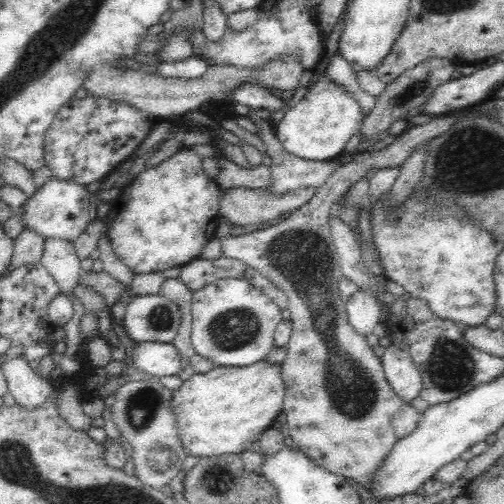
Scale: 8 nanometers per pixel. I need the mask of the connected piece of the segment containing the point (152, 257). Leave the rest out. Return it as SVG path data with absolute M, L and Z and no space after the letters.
M184 146L173 156L158 166L141 172L120 196L112 201L110 215L105 219L105 234L111 241L116 258L136 274L162 272L173 266L182 266L199 257L202 248L217 230L220 220L221 192L219 185L209 175L202 164L203 158L192 149Z

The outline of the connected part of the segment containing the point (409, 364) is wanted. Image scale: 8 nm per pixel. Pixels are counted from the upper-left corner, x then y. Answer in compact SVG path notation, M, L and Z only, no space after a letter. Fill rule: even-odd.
M391 344L384 351L381 363L390 388L400 397L403 404L409 404L420 396L423 388L421 374L406 351Z

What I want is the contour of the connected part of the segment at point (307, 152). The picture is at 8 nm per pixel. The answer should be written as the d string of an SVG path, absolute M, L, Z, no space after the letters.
M326 69L323 73L313 71L306 93L286 113L274 133L287 153L311 161L330 161L342 155L346 142L359 133L364 117L362 105L346 87L328 79Z

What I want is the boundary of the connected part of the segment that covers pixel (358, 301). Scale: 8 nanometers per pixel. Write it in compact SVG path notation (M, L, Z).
M357 290L347 302L345 302L348 325L360 336L367 337L372 334L379 324L380 305L373 294Z

